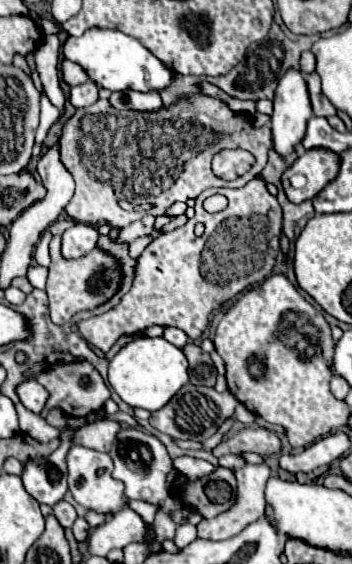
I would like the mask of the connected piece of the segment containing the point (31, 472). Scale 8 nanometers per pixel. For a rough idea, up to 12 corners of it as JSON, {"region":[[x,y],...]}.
{"region":[[65,427],[61,445],[25,463],[27,493],[53,507],[67,493],[65,455],[77,429]]}

